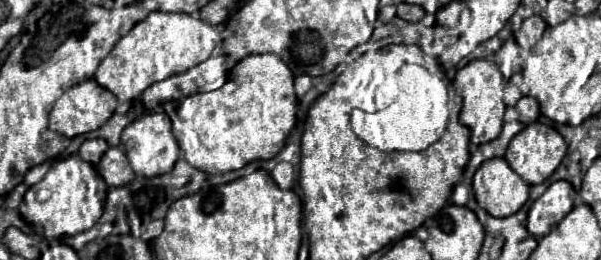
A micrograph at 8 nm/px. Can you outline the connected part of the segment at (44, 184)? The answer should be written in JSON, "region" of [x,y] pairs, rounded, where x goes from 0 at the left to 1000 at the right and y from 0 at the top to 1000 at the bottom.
{"region":[[[118,596],[111,612],[92,619],[75,688],[45,727],[32,812],[58,896],[70,904],[82,931],[100,923],[106,904],[121,908],[125,896],[145,888],[165,850],[165,835],[171,827],[176,723],[151,627],[141,627],[128,596]]]}

